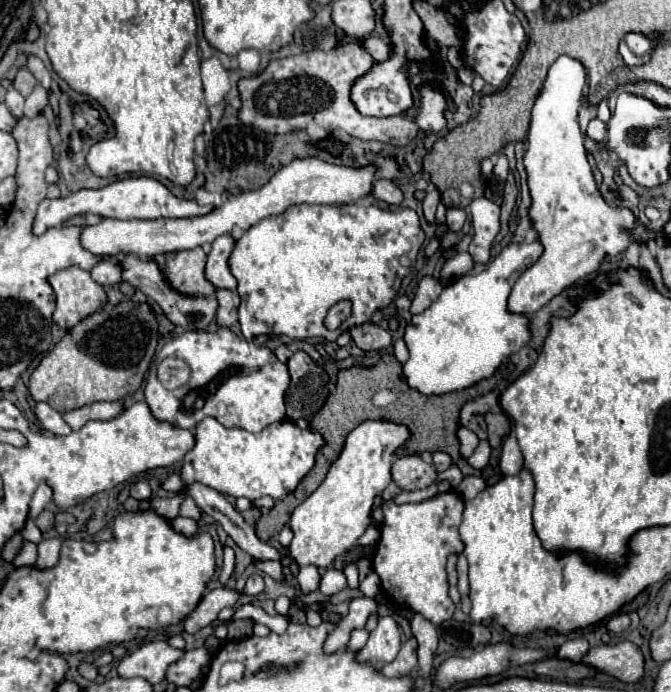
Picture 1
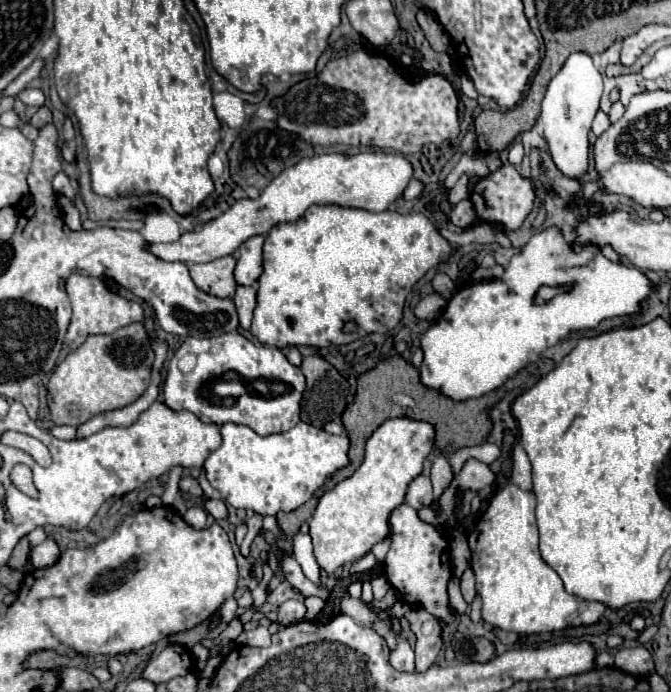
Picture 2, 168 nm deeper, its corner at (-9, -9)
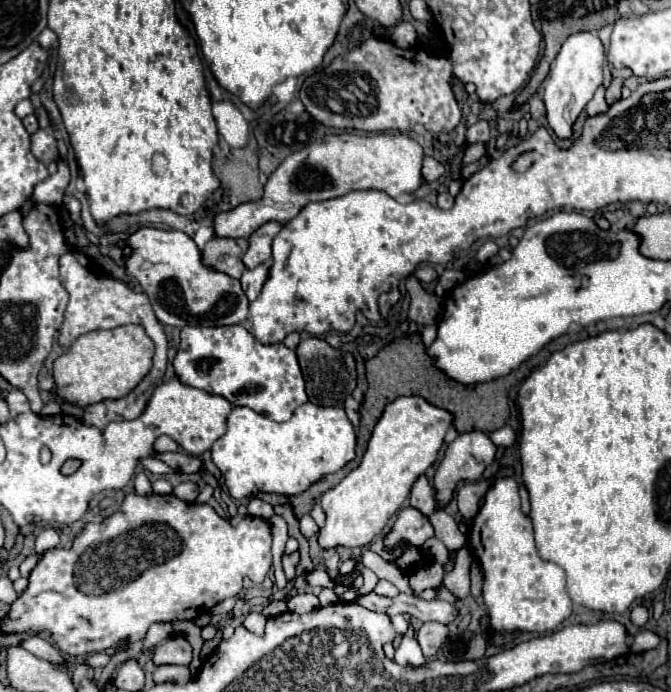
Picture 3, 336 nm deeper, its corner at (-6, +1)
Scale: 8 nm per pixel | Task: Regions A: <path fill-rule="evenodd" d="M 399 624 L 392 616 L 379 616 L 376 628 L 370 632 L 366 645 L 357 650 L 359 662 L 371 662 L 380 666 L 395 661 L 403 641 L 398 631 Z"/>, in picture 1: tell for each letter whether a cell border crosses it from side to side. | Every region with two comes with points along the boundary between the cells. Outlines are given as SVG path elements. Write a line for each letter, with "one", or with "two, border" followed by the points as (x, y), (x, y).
A: one

